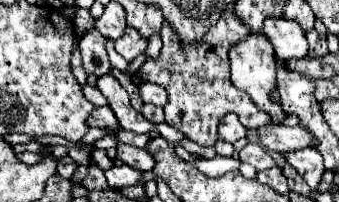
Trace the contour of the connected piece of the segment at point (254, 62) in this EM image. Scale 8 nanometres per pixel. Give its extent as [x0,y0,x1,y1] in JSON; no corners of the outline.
[230,33,286,123]

